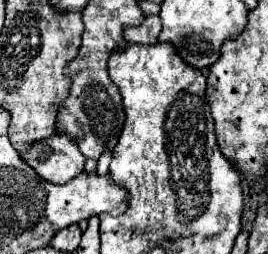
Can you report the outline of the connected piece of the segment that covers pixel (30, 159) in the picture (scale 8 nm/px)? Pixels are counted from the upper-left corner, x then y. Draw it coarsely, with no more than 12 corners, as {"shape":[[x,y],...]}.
{"shape":[[52,135],[20,157],[50,183],[84,171],[76,139]]}

